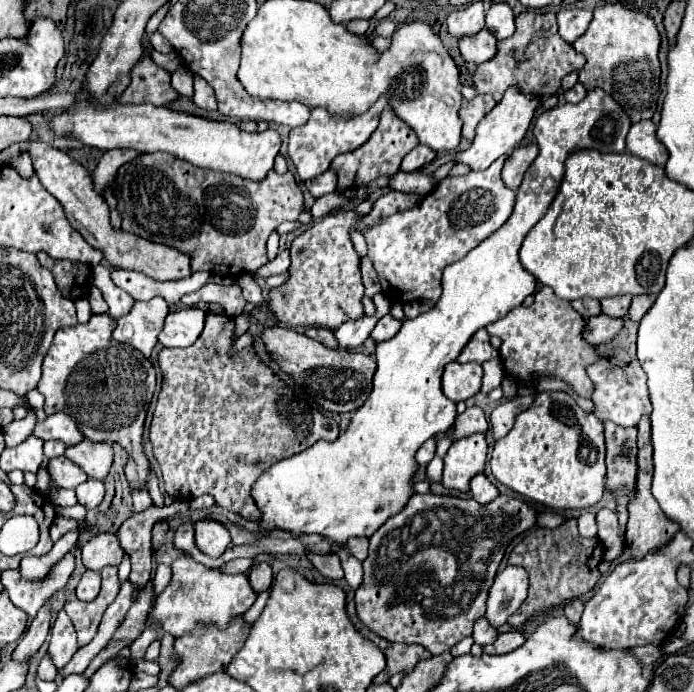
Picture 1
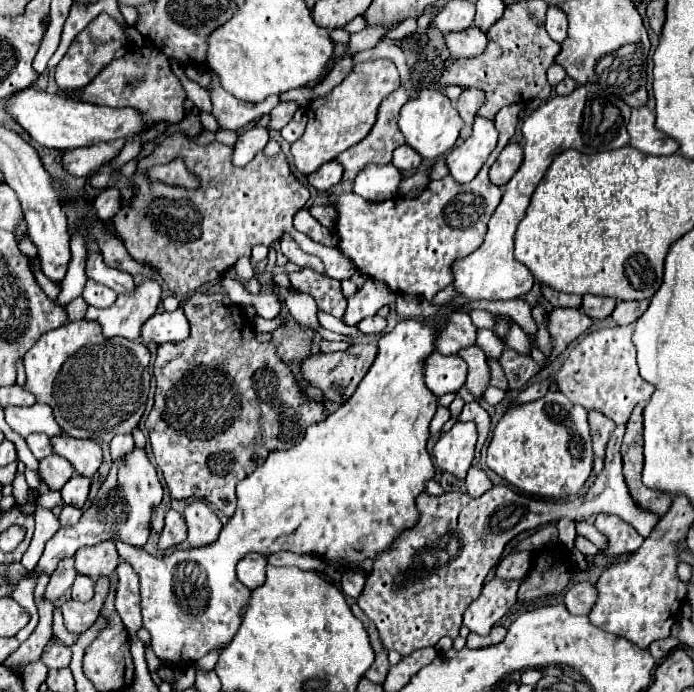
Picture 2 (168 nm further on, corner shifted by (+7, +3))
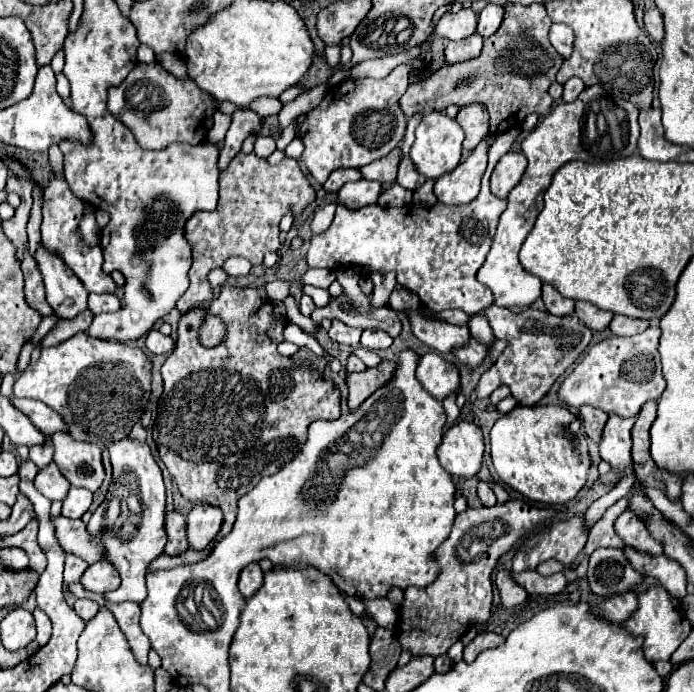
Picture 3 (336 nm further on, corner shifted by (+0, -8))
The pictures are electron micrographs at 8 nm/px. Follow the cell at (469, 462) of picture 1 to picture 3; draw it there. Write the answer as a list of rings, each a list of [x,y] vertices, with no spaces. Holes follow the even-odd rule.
[[[460,421],[454,423],[440,447],[438,447],[438,459],[440,465],[454,477],[470,479],[474,477],[482,467],[482,455],[484,455],[484,437],[478,425]]]

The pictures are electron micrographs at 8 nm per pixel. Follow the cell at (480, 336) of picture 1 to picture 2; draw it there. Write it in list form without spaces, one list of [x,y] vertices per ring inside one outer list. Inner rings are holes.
[[[453,312],[439,322],[435,350],[441,354],[457,354],[461,348],[475,344],[475,332],[477,328],[465,312]]]

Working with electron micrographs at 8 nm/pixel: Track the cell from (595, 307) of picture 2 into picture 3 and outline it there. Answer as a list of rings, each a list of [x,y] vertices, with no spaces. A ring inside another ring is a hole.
[[[578,301],[576,303],[576,315],[578,319],[582,319],[582,323],[586,327],[590,327],[592,331],[604,331],[608,329],[614,313],[612,311],[604,311],[604,309],[598,309],[596,305],[592,303],[586,303],[586,301]]]

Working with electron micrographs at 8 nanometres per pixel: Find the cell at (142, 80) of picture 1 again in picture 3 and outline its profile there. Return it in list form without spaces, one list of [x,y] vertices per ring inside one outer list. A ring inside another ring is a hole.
[[[138,63],[128,77],[108,89],[108,111],[134,133],[142,149],[164,149],[174,141],[198,145],[212,127],[216,105],[192,79],[176,79],[160,63]]]

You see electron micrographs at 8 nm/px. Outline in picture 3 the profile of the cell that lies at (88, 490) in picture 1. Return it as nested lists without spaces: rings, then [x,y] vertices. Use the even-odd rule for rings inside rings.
[[[72,487],[68,491],[68,497],[64,499],[64,505],[62,505],[62,515],[64,517],[82,517],[92,505],[92,493],[86,491],[86,489],[80,489],[80,487]]]

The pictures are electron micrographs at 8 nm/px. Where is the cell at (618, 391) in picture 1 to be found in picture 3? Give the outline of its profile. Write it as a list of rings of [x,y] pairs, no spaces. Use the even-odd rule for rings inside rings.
[[[654,323],[644,333],[632,337],[610,337],[596,343],[564,379],[558,389],[558,399],[572,409],[592,405],[608,415],[636,417],[644,403],[658,401],[664,393],[664,377],[660,369],[660,355],[656,349],[658,337],[660,327]]]

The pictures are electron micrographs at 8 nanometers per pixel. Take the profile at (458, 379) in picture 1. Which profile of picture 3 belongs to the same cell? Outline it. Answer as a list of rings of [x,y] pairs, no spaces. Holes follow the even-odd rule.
[[[438,353],[422,355],[416,375],[418,375],[418,381],[422,383],[422,387],[438,401],[446,399],[450,393],[458,391],[458,387],[460,387],[458,367],[452,361],[442,359],[442,355],[438,355]]]

